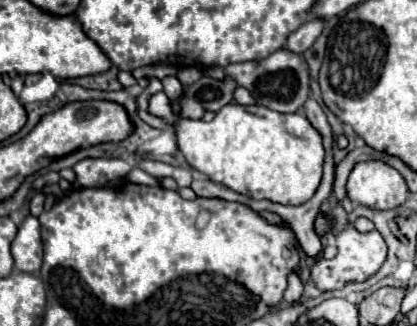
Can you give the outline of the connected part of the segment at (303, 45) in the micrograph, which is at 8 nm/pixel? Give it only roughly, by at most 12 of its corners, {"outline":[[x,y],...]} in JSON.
{"outline":[[309,19],[287,39],[287,49],[305,53],[321,35],[325,19]]}

